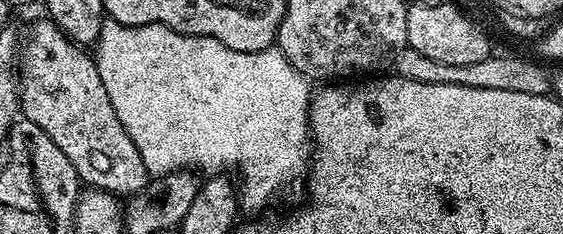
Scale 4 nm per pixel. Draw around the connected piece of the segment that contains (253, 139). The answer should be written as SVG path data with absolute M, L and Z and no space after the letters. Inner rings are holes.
M105 22L100 31L100 37L94 45L94 59L98 66L98 74L102 74L102 86L106 86L106 94L110 94L110 106L114 106L114 114L118 114L118 122L122 122L126 134L130 134L130 142L138 146L138 154L142 154L142 162L153 177L159 178L168 172L179 172L184 169L199 169L201 173L206 172L204 174L220 174L228 170L224 168L236 168L241 180L238 184L239 207L243 211L245 208L248 212L256 212L252 214L263 213L260 211L271 202L272 196L278 195L283 188L290 187L295 180L305 179L314 147L308 126L308 105L312 103L314 92L313 89L308 89L310 87L308 77L294 70L294 66L290 66L290 62L280 53L279 48L273 46L261 52L243 52L230 50L230 46L218 42L212 36L187 36L170 30L165 24L126 26Z

